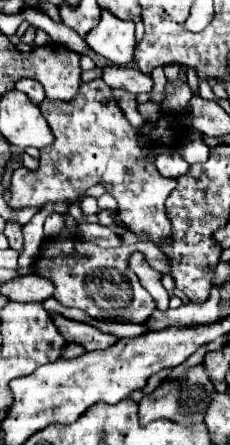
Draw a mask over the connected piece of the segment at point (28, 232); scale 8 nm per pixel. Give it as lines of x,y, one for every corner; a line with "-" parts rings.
45,203
41,207
41,211
23,227
23,237
25,237
25,247
23,253
19,255
19,265
17,271
25,271
33,265
37,253
39,253
39,245
43,241
43,223
45,217
49,213
67,213
67,203

